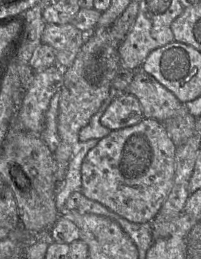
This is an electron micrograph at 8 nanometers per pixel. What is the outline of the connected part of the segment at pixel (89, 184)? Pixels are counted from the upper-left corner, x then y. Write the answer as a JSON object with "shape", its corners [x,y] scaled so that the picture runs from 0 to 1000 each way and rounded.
{"shape":[[[761,456],[562,502],[443,579],[408,625],[408,749],[647,857],[751,857],[856,726],[876,575],[811,471]]]}

